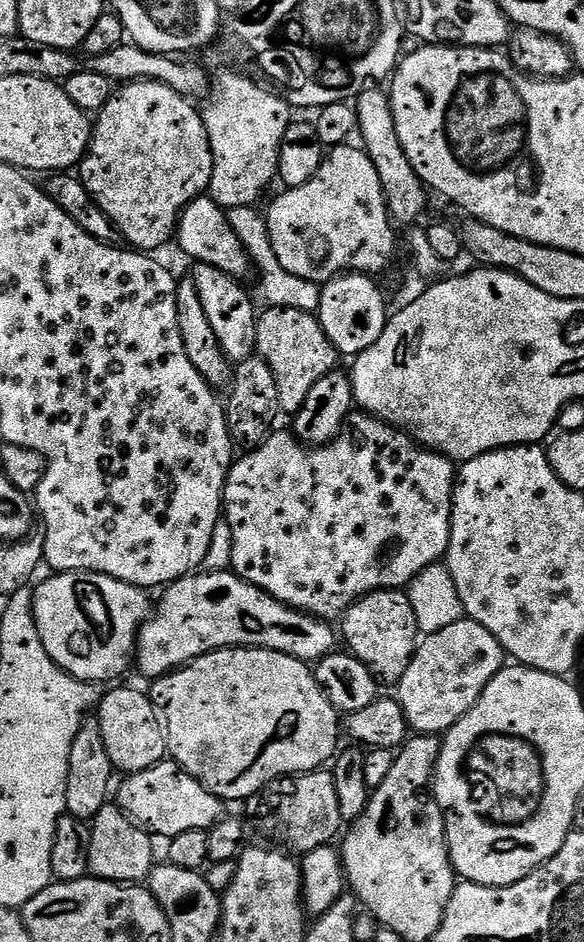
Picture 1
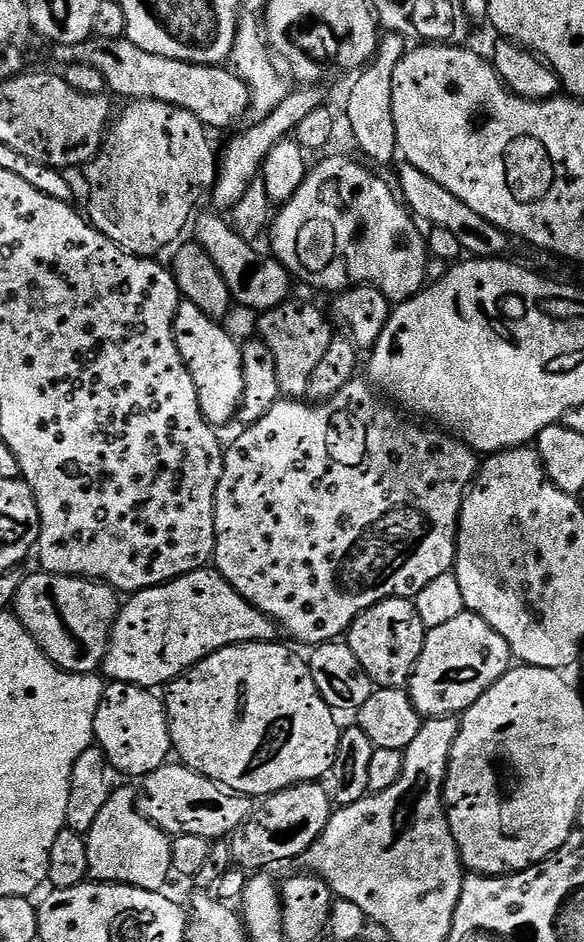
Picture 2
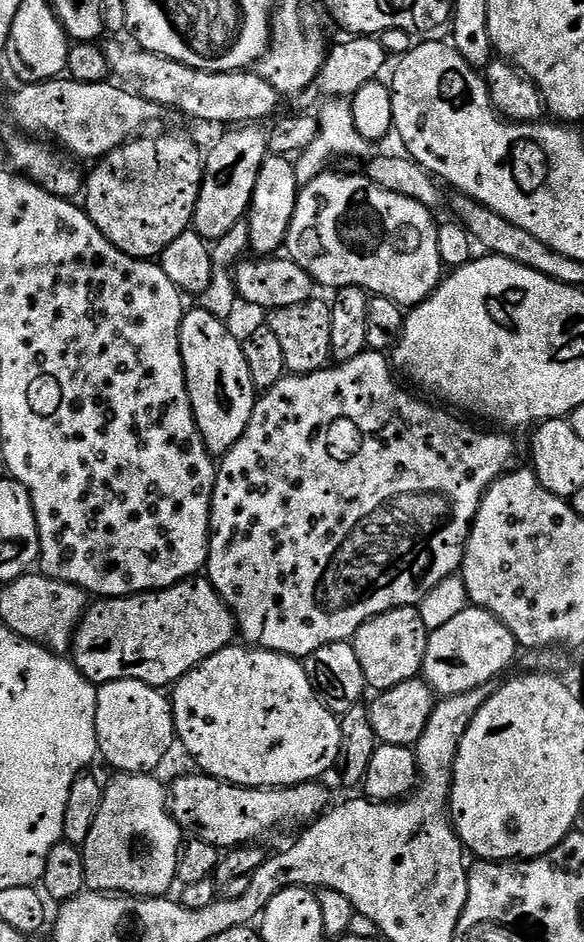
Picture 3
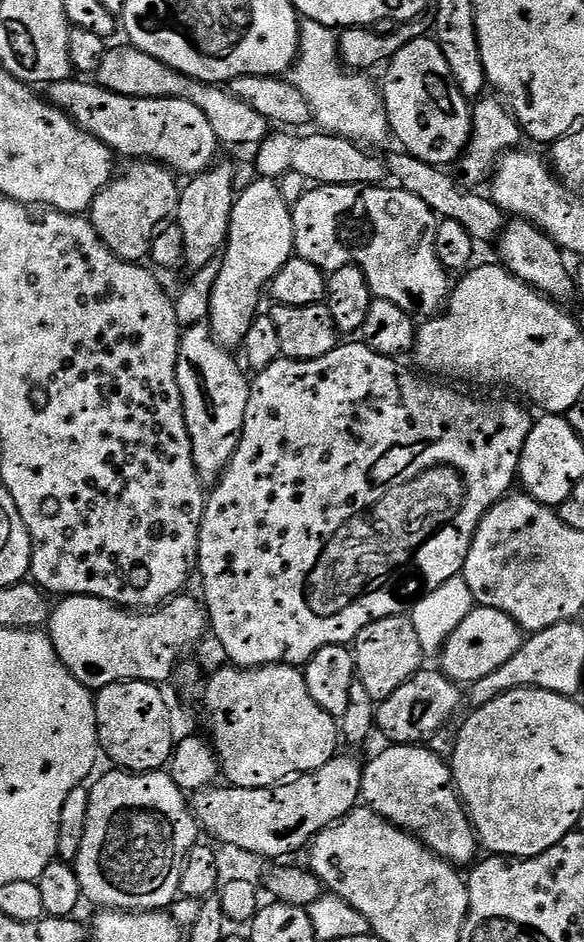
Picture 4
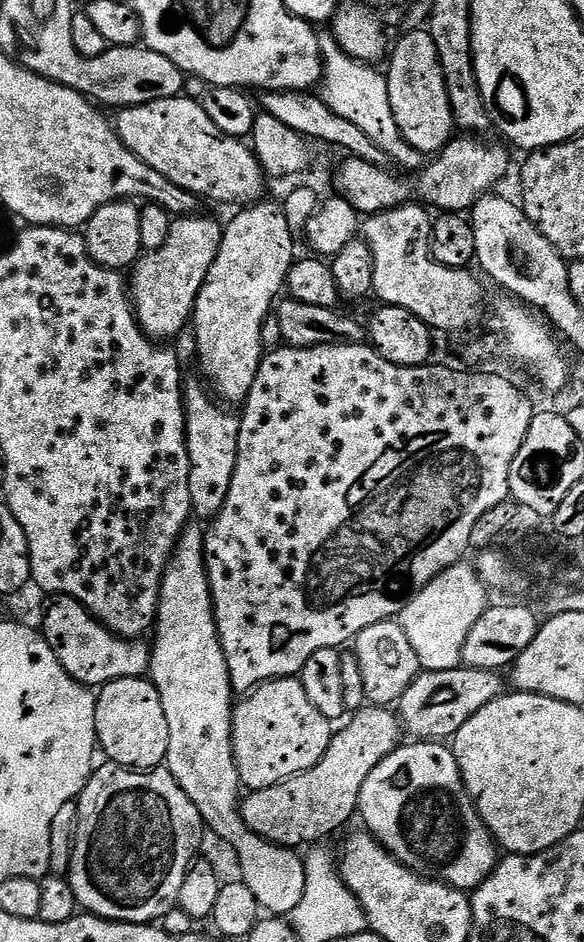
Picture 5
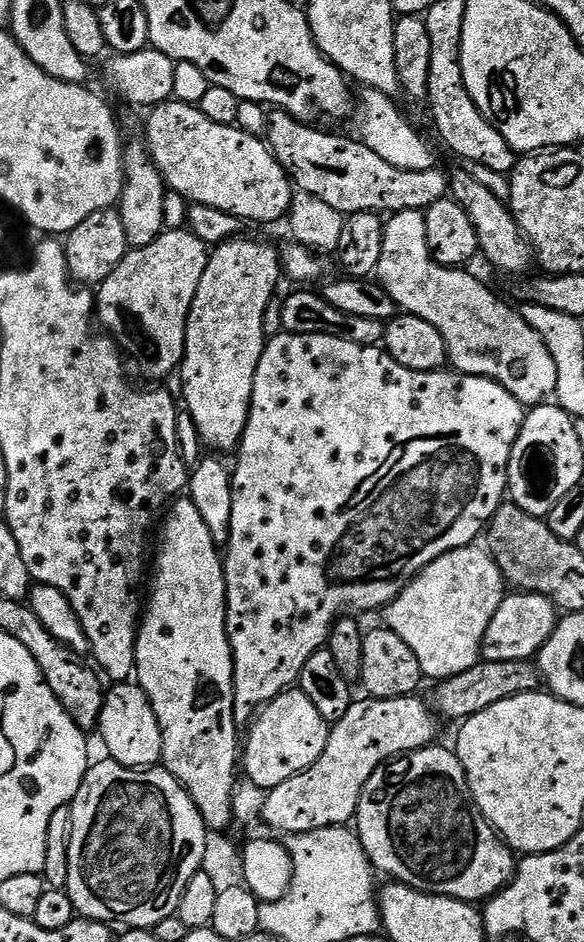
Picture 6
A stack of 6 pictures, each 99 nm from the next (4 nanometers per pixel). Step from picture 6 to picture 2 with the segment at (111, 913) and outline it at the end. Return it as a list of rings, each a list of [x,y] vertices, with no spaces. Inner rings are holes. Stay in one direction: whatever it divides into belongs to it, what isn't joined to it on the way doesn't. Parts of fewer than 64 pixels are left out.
[[[135,787],[120,788],[109,795],[98,813],[94,826],[86,833],[88,874],[93,881],[106,884],[129,884],[151,892],[161,891],[172,870],[172,840],[168,833],[154,826],[136,809]]]

